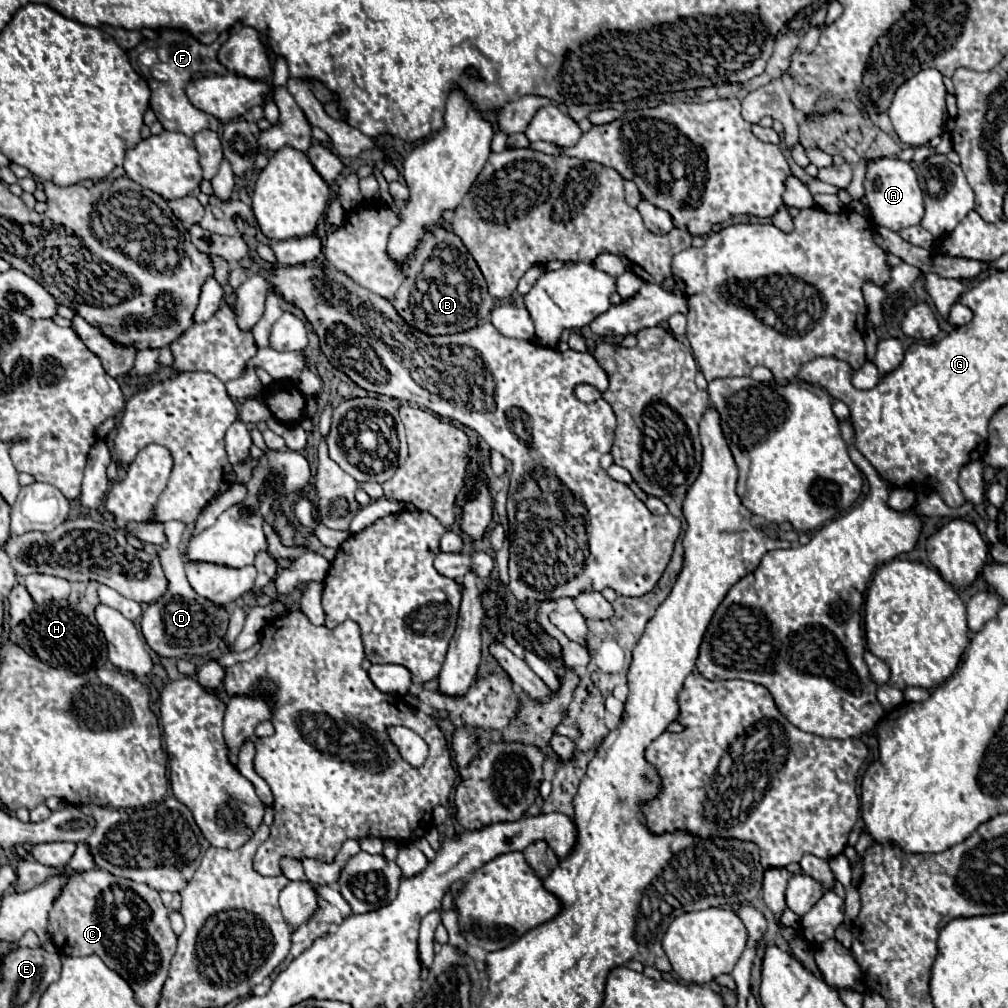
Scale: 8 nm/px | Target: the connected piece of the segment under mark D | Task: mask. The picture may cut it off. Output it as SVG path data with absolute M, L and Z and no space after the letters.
M168 545L164 549L156 551L162 569L170 581L168 593L162 595L162 599L158 599L156 603L152 603L144 615L142 615L142 633L146 637L146 643L160 655L160 657L194 657L194 655L208 655L214 649L220 647L220 641L224 641L226 637L226 629L228 629L228 611L222 605L216 605L212 601L208 601L206 597L198 595L184 573L182 567L182 553L178 549L178 545Z

